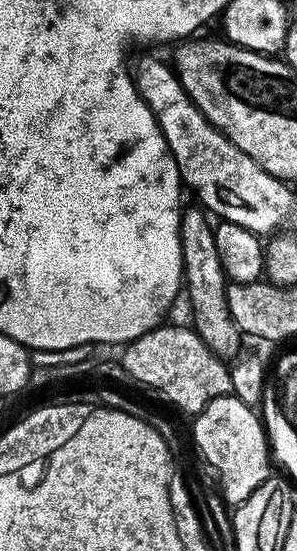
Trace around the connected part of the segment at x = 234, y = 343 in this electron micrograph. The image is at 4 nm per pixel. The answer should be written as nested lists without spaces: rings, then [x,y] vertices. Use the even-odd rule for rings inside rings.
[[[187,206],[183,210],[180,225],[184,295],[190,298],[190,315],[194,318],[192,326],[204,341],[204,345],[208,345],[208,349],[212,349],[223,361],[234,361],[243,350],[241,347],[244,336],[236,321],[232,321],[232,313],[228,313],[228,280],[220,265],[220,253],[216,253],[215,224],[201,206],[193,206]]]

